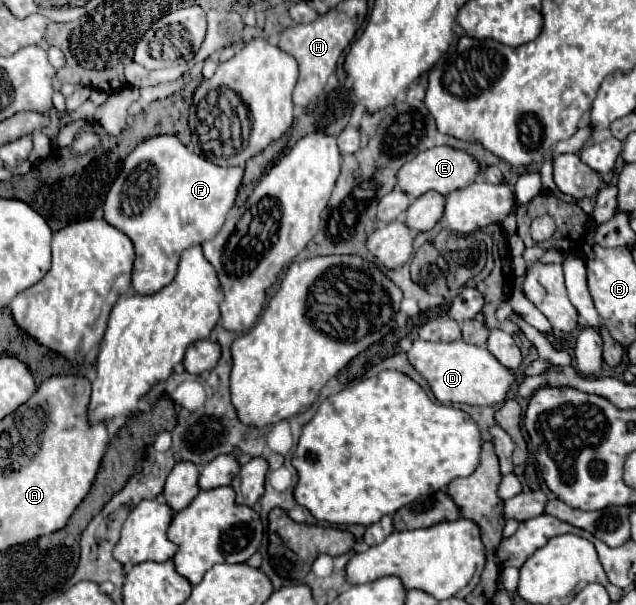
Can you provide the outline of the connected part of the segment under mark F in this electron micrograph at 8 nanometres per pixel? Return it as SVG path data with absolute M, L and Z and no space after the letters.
M159 135L139 143L125 159L123 171L125 173L119 173L107 193L103 219L133 241L135 263L131 287L135 289L135 293L157 293L159 289L163 289L163 285L169 285L173 281L181 251L193 245L201 245L203 241L215 237L223 227L229 209L235 205L243 167L217 167L211 161L191 153L175 135Z

